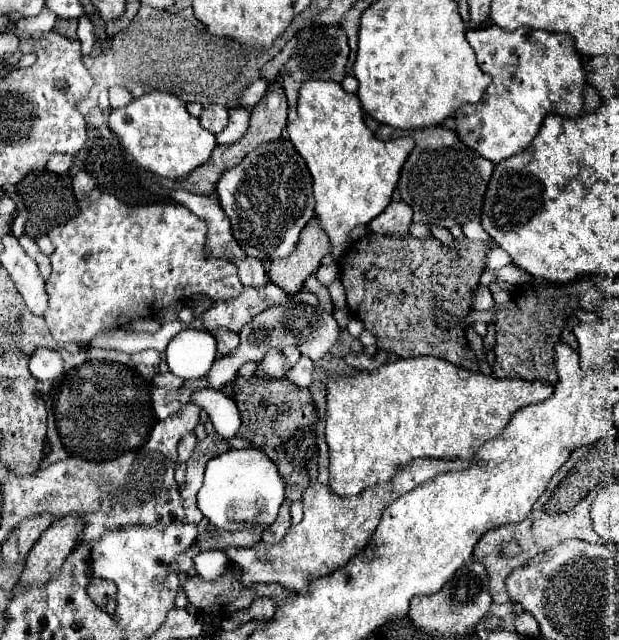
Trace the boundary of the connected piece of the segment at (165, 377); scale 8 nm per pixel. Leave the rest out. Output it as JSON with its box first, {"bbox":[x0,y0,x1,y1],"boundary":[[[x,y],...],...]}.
{"bbox":[153,372,183,388],"boundary":[[[159,372],[159,374],[155,374],[153,384],[155,386],[163,386],[163,388],[181,388],[183,380],[179,376],[171,374],[171,372]]]}

